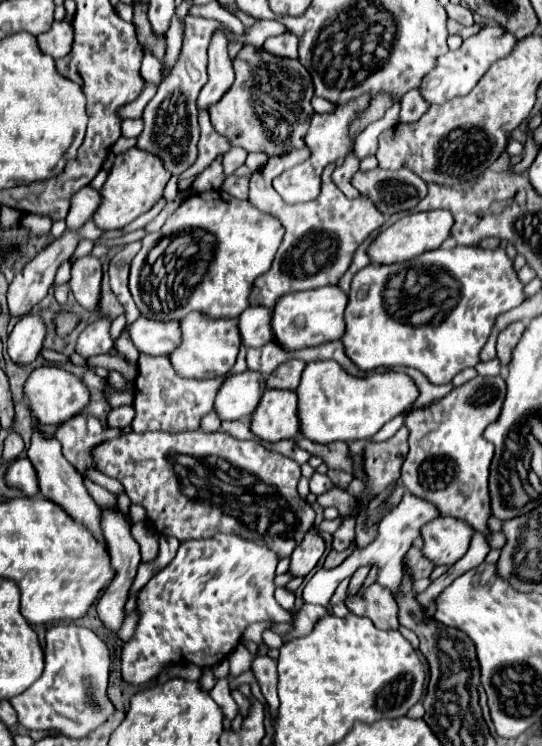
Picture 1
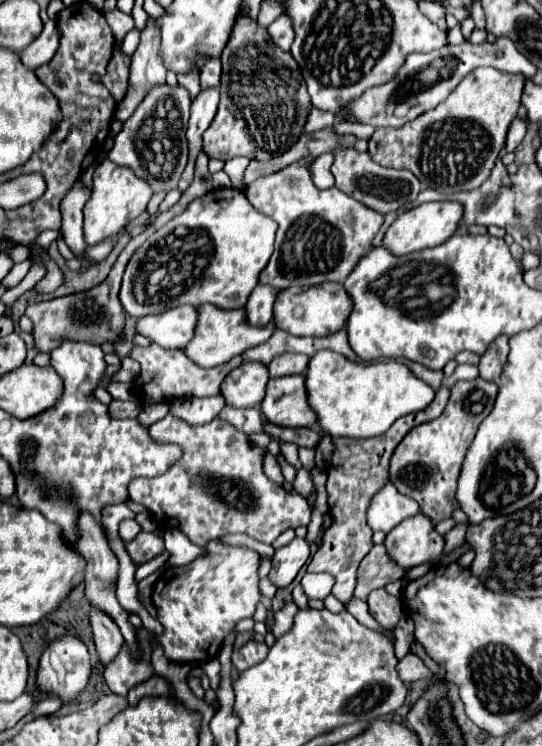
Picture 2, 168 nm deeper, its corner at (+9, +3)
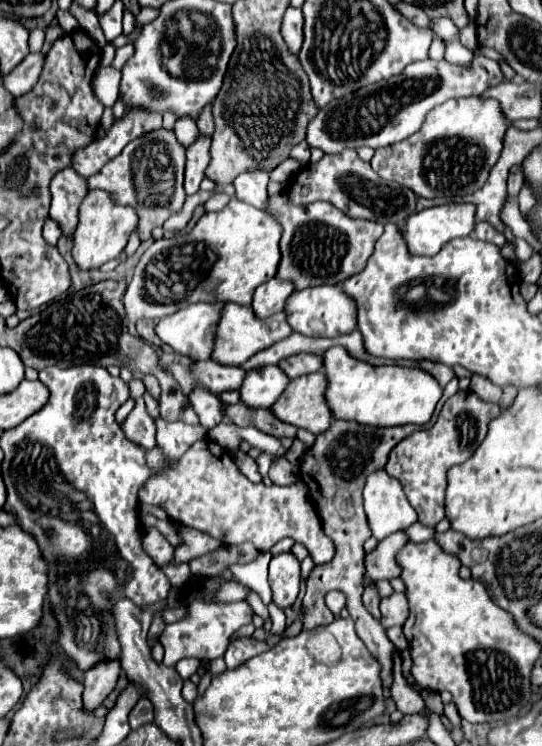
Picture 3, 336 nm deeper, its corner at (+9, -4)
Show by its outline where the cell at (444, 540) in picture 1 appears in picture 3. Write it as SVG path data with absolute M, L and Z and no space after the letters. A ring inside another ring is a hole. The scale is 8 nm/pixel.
M403 530L387 536L379 542L379 546L365 556L365 570L367 578L371 580L393 580L401 574L401 566L397 562L399 550L407 544L407 534Z

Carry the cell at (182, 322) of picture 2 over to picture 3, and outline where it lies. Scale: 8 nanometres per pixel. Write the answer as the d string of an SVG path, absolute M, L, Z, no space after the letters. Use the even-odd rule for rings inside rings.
M191 304L171 316L165 316L155 326L155 334L177 354L193 360L209 360L219 308L223 308L223 304Z

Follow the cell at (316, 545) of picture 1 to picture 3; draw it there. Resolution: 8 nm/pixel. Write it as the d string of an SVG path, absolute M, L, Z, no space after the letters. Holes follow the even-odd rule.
M283 552L271 558L269 564L269 584L273 590L273 602L279 608L287 608L295 602L299 594L301 570L299 560L293 552Z

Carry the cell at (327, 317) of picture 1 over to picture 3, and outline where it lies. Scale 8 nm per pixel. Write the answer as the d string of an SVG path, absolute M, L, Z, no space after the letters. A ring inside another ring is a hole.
M307 288L303 292L293 292L285 304L287 322L295 332L311 338L335 338L355 330L355 302L341 288Z

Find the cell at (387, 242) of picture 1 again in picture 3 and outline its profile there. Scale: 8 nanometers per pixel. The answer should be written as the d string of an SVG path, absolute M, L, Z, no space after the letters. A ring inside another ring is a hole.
M443 204L415 212L407 218L403 228L403 238L407 242L409 254L413 256L435 256L449 240L469 236L475 228L475 206L473 204Z

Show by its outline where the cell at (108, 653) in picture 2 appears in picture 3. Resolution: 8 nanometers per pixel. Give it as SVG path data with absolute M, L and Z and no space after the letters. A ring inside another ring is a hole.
M105 658L99 664L91 666L85 672L85 690L83 690L83 704L85 708L97 708L107 694L115 688L117 678L121 674L121 666L119 666L119 658Z

